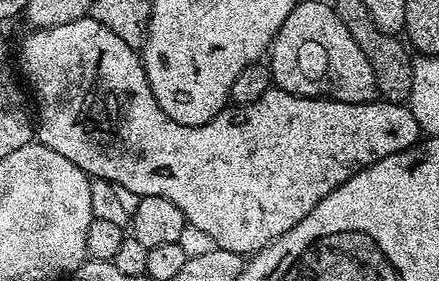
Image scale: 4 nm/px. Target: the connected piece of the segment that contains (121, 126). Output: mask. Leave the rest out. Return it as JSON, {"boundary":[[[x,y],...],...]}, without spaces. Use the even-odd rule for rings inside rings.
{"boundary":[[[83,18],[60,26],[40,28],[31,31],[31,33],[31,36],[26,40],[26,45],[22,48],[20,72],[24,80],[24,75],[26,75],[26,80],[30,83],[31,89],[29,88],[29,91],[32,93],[33,103],[36,105],[37,143],[56,150],[56,154],[64,154],[64,158],[68,158],[68,162],[80,166],[80,170],[84,170],[91,178],[101,178],[111,184],[119,184],[140,197],[168,198],[168,202],[180,206],[187,225],[204,230],[204,234],[208,234],[213,239],[216,248],[223,248],[229,252],[241,252],[243,254],[259,252],[261,248],[265,248],[276,238],[280,238],[288,230],[292,230],[292,226],[296,226],[296,222],[300,222],[304,218],[304,214],[313,210],[316,202],[328,198],[328,194],[332,194],[332,190],[336,190],[344,182],[348,182],[348,178],[352,178],[369,164],[375,164],[380,158],[388,158],[388,154],[400,154],[400,150],[408,150],[420,139],[420,129],[416,118],[405,103],[375,98],[366,104],[349,104],[339,100],[288,94],[283,88],[277,86],[271,86],[267,92],[260,94],[260,98],[256,98],[256,102],[227,106],[220,114],[216,114],[216,118],[212,118],[200,126],[184,126],[172,118],[168,118],[168,114],[164,114],[164,110],[160,110],[160,106],[156,102],[156,94],[152,94],[152,86],[146,77],[141,55],[135,50],[135,47],[124,42],[124,38],[120,38],[120,34],[112,34],[112,30],[108,30],[108,26],[104,26],[100,21],[93,18]]]}

